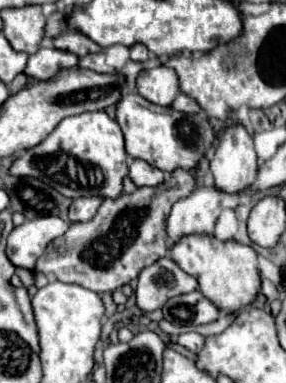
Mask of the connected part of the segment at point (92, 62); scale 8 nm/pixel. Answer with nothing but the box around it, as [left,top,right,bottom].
[79,53,115,73]

